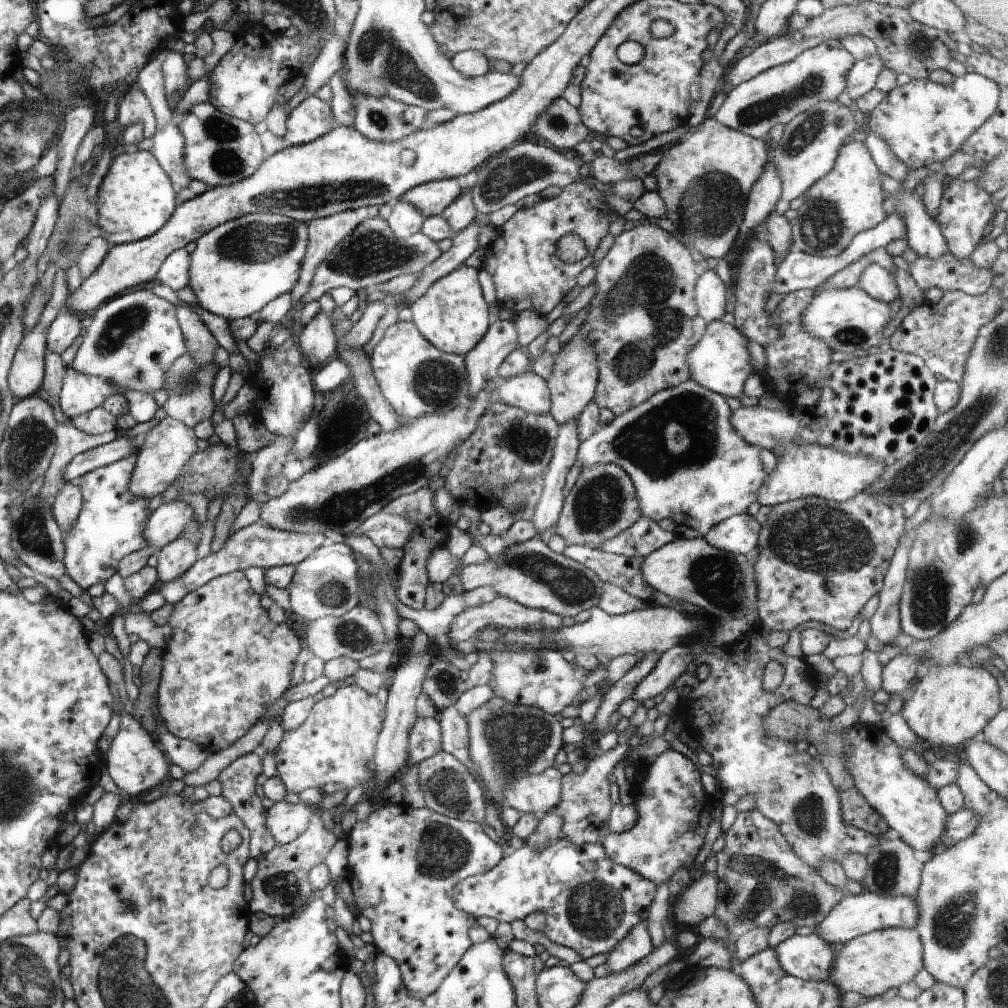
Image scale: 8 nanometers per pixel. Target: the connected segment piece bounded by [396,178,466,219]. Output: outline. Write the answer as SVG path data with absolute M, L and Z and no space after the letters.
M444 179L412 187L396 200L416 207L424 219L440 216L443 210L466 189L462 179Z

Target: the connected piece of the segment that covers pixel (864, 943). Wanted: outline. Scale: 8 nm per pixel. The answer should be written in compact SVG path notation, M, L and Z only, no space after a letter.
M915 927L889 928L872 931L848 941L837 954L829 981L842 993L858 992L865 999L882 997L890 988L915 980L915 974L924 969L923 944Z

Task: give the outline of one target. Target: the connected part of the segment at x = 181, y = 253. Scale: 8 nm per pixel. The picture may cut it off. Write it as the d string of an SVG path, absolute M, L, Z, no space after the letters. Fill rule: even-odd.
M181 248L171 252L158 269L158 283L177 291L189 283L189 254Z

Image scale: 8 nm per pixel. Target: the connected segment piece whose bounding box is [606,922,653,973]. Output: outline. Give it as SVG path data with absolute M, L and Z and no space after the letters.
M646 922L638 923L634 928L617 944L616 950L610 952L606 964L610 968L610 973L624 971L630 965L635 965L639 960L648 956L652 952L653 944Z

